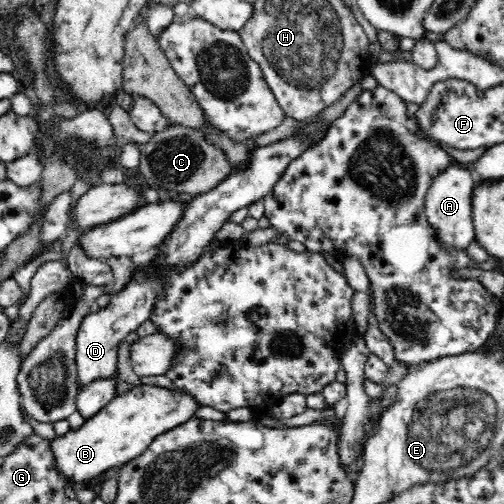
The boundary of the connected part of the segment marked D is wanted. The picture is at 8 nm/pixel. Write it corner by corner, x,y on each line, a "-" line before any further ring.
136,276
132,282
117,295
111,295
111,301
105,309
83,316
75,340
74,362
76,362
75,384
80,389
96,380
108,380
117,369
116,348
118,342
129,332
135,330
149,317
151,304
161,291
161,286
153,276

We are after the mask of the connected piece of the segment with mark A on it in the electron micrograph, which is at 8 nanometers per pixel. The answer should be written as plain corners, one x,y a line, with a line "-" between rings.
450,164
444,172
434,177
428,192
424,197
424,212
428,227
432,229
437,247
444,252
465,250
475,240
475,229
472,221
472,189
477,179
474,172
466,170
463,166

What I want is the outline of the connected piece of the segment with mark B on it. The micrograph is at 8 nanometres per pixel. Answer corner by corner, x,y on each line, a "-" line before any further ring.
141,383
121,395
116,395
100,412
94,414
90,420
84,421
78,431
69,431
63,438
56,436
51,442
51,446
57,468
61,471
62,476
75,480
75,482
83,482
92,477
100,478
102,472
106,473
107,470
116,466
120,468
130,460
135,460
164,432
169,432
196,417
196,412
200,407
202,407
202,403
192,393
188,393
182,388
166,388

